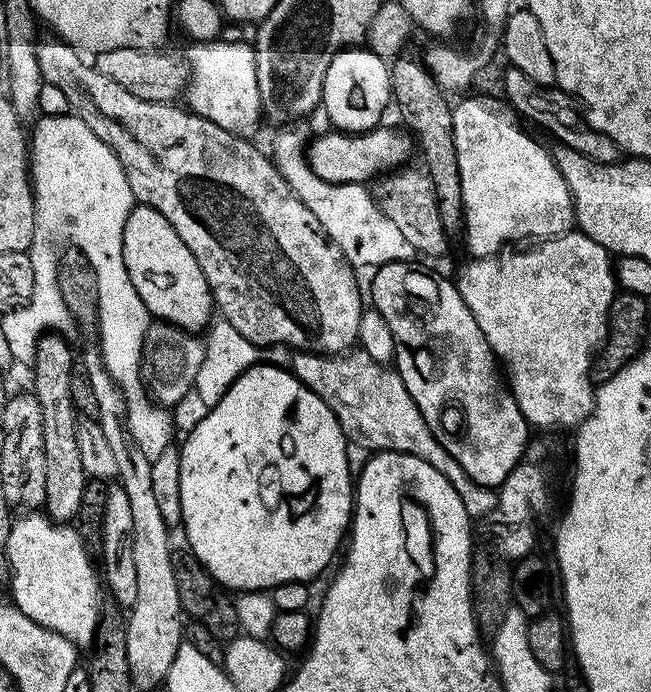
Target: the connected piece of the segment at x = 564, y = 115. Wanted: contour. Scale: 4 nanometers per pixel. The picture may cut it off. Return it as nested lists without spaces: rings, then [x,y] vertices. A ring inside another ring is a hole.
[[[511,66],[505,67],[503,99],[516,109],[525,121],[533,120],[540,128],[545,128],[563,147],[574,150],[596,164],[615,164],[621,159],[620,148],[606,134],[588,127],[582,122],[582,112],[579,107],[571,108],[567,92],[561,92],[559,87],[535,84],[526,74]]]

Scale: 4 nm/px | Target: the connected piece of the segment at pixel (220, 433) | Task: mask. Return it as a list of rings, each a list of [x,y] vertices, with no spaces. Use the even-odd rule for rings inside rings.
[[[267,362],[247,368],[233,382],[230,390],[226,390],[226,394],[218,403],[203,413],[205,416],[193,426],[192,433],[185,438],[184,444],[179,445],[182,462],[182,529],[184,528],[184,536],[188,539],[187,547],[192,555],[197,556],[201,566],[215,578],[221,588],[236,594],[263,592],[295,580],[312,582],[312,579],[335,558],[336,551],[339,548],[341,551],[352,519],[354,472],[348,467],[349,441],[334,410],[330,410],[330,406],[326,406],[326,402],[322,402],[322,398],[318,398],[314,390],[307,388],[295,372],[287,367],[284,368],[279,368],[276,364],[267,364]]]

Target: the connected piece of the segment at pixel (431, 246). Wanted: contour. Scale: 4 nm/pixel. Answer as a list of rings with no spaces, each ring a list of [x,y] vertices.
[[[401,167],[391,174],[384,174],[371,185],[370,191],[377,206],[402,230],[406,242],[410,242],[421,253],[440,252],[444,248],[446,233],[442,226],[442,218],[438,214],[438,198],[434,194],[434,182],[430,182],[428,173],[419,167]]]

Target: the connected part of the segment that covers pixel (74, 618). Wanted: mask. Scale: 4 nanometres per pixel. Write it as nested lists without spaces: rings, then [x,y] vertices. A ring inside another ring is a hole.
[[[32,510],[21,520],[18,518],[12,520],[12,529],[8,535],[8,570],[10,573],[10,581],[12,580],[12,593],[10,599],[15,604],[16,609],[22,614],[26,614],[26,618],[30,618],[34,622],[38,622],[43,628],[49,628],[52,632],[62,634],[62,638],[66,638],[72,644],[83,646],[83,644],[91,645],[96,639],[96,629],[100,626],[100,617],[102,615],[102,607],[100,608],[100,588],[102,592],[102,584],[98,579],[98,572],[92,569],[92,560],[88,557],[88,552],[84,549],[84,540],[78,533],[68,524],[58,524],[54,520],[49,520],[47,515],[41,514],[39,511]]]

